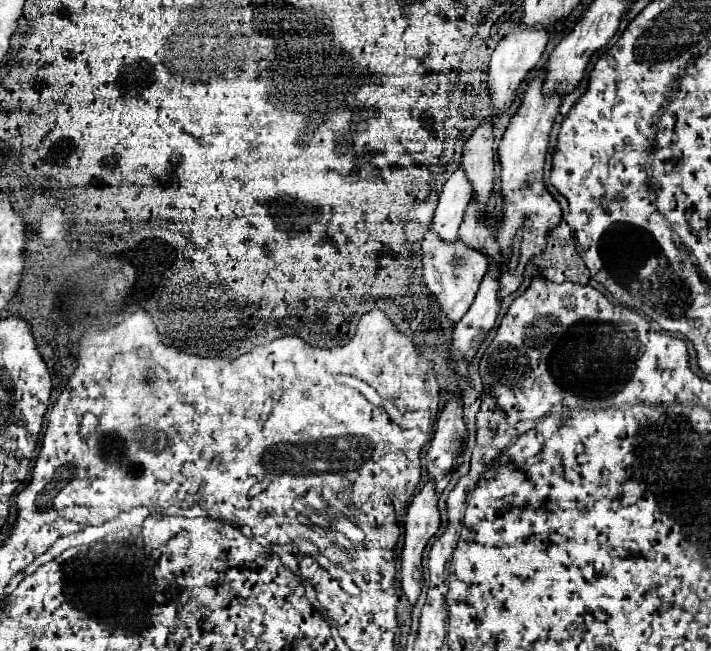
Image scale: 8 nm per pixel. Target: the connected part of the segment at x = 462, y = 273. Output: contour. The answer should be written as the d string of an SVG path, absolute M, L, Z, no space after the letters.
M430 231L430 233L426 233L426 237L422 241L422 265L424 265L426 287L436 297L440 311L446 315L446 319L454 327L466 315L466 311L470 309L470 305L478 293L482 273L486 273L486 257L480 251L466 247L462 241L448 243Z

